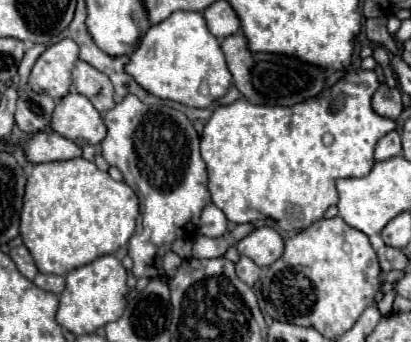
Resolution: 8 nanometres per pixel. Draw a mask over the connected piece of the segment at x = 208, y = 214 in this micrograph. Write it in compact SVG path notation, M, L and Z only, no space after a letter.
M208 203L202 209L198 231L202 235L206 235L206 237L222 237L228 231L228 219L226 219L226 215L214 203Z

